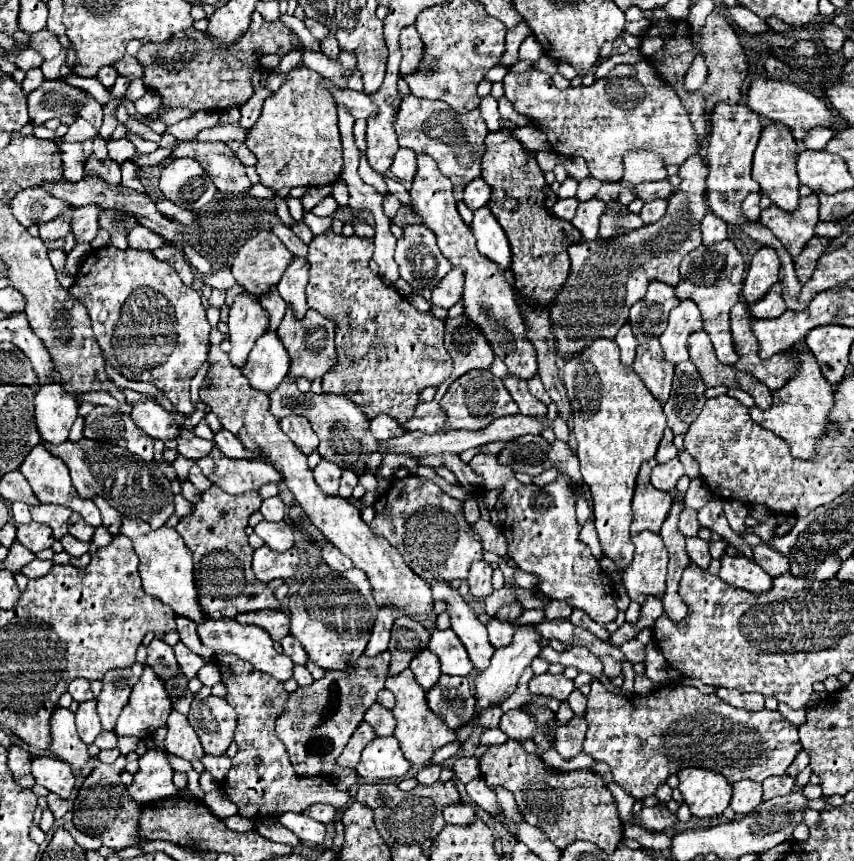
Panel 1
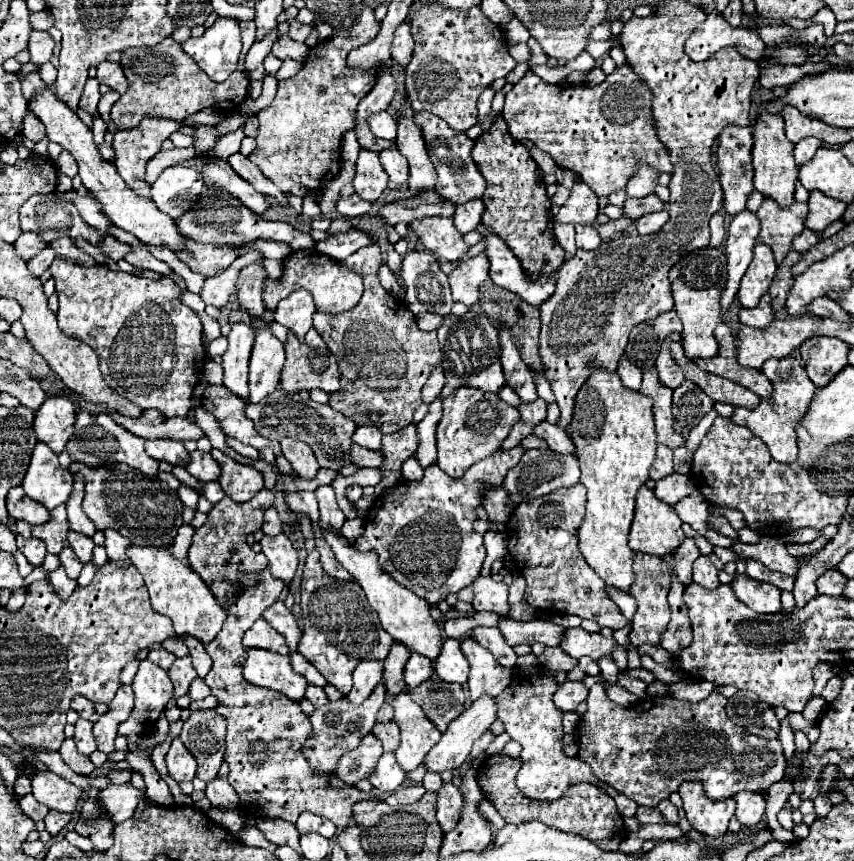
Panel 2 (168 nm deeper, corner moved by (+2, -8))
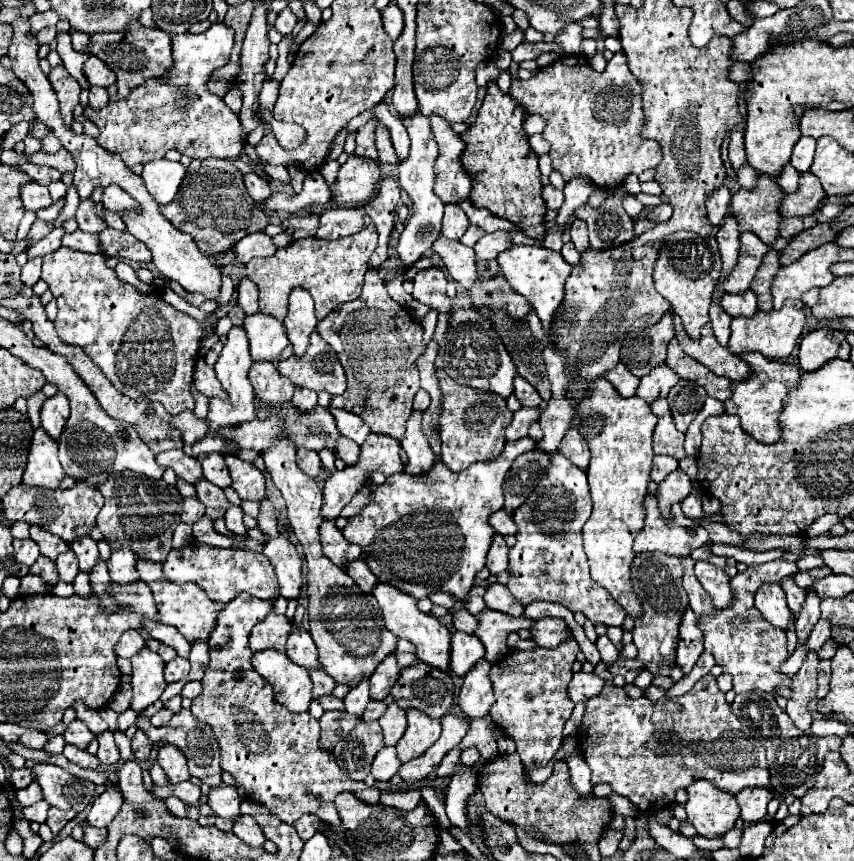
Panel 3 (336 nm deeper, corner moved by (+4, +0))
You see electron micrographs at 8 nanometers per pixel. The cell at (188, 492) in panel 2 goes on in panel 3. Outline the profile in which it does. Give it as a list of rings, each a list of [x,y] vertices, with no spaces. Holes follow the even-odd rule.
[[[185,498],[185,500],[183,500],[181,522],[185,522],[185,524],[195,524],[203,514],[205,514],[205,506],[201,504],[199,498]]]

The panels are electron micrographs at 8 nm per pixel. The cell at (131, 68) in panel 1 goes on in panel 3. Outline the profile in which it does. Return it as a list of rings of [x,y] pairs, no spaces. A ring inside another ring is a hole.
[[[91,56],[85,60],[83,64],[83,74],[87,76],[91,86],[111,86],[115,84],[115,72],[111,68],[107,68],[99,58]]]

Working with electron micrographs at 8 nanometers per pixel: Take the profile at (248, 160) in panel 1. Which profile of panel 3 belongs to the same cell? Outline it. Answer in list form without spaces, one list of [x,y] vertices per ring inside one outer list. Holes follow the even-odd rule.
[[[245,174],[245,186],[247,186],[247,192],[251,194],[251,198],[257,202],[257,204],[265,204],[271,196],[271,186],[269,186],[269,180],[267,178],[261,178],[259,174]]]

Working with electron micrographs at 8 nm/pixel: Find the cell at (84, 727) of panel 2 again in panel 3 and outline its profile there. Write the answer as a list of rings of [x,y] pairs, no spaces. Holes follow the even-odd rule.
[[[75,720],[75,722],[71,722],[69,726],[67,726],[67,730],[65,730],[65,742],[67,744],[73,744],[73,746],[77,746],[77,748],[87,748],[89,746],[89,742],[95,738],[95,734],[87,728],[87,724],[83,724],[81,720]]]

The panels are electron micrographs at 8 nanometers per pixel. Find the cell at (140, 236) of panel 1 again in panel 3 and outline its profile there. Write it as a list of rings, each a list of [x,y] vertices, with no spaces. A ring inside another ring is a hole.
[[[75,230],[71,234],[63,234],[61,246],[77,250],[77,252],[93,254],[93,252],[99,252],[99,234],[89,234],[89,232]]]

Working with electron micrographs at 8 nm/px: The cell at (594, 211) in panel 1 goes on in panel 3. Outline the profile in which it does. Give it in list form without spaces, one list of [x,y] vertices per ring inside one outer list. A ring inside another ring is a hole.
[[[577,220],[577,222],[569,228],[569,234],[571,234],[571,242],[575,244],[577,252],[585,252],[587,246],[589,246],[589,240],[587,240],[587,226]]]

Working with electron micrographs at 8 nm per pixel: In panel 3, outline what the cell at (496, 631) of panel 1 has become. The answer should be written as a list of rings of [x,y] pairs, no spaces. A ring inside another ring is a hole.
[[[457,608],[453,614],[453,626],[461,632],[467,632],[467,634],[473,634],[475,628],[477,628],[477,618],[473,614],[469,614],[465,608]]]

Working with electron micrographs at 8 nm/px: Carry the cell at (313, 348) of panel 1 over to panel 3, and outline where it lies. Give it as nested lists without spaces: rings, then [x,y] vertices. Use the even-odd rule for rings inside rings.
[[[315,332],[303,358],[287,358],[277,364],[277,370],[287,376],[295,386],[331,396],[343,394],[347,388],[345,370],[335,350]]]

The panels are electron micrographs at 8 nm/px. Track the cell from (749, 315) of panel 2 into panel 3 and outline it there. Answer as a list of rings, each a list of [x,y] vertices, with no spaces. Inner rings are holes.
[[[747,290],[743,294],[723,294],[723,300],[719,300],[719,304],[723,304],[725,312],[729,316],[753,316],[757,312],[757,296]]]

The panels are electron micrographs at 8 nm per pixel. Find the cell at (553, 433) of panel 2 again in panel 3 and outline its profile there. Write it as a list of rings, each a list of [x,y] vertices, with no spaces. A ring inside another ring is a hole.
[[[575,428],[567,430],[567,434],[565,434],[565,438],[563,438],[559,450],[561,450],[575,466],[579,466],[581,470],[587,470],[591,454],[589,454],[587,442],[583,440],[583,436],[581,436]]]

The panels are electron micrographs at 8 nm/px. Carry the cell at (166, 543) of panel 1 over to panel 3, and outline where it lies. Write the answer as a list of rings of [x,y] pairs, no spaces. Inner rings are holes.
[[[137,560],[137,572],[139,578],[151,588],[155,604],[157,604],[157,612],[159,612],[159,622],[161,624],[169,624],[175,626],[191,644],[193,642],[207,642],[209,634],[215,630],[215,620],[217,614],[223,610],[223,606],[219,602],[211,602],[211,598],[197,586],[197,584],[173,584],[169,580],[165,580],[161,564],[157,562],[145,562],[145,560]]]

